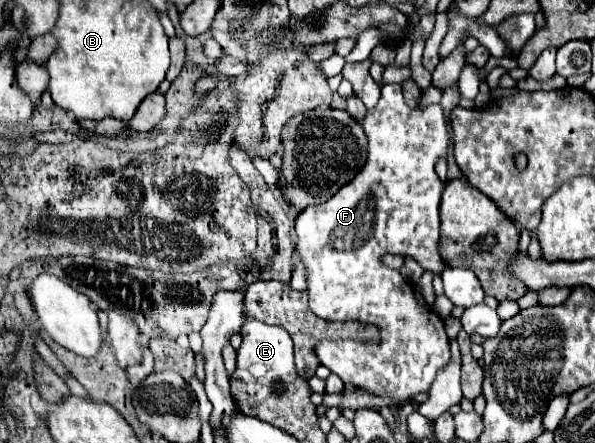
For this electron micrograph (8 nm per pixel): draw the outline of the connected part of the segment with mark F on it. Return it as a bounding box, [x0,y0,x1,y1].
[295,85,451,403]

